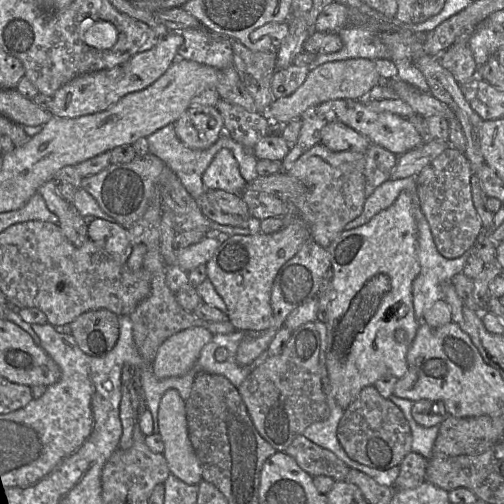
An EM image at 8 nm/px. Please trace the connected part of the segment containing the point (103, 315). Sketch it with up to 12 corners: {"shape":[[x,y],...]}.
{"shape":[[87,311],[70,326],[79,348],[105,356],[119,339],[119,316]]}

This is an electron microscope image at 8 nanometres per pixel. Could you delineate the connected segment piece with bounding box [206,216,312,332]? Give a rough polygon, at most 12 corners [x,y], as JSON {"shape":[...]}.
{"shape":[[300,217],[233,235],[206,263],[238,331],[272,322],[280,268],[312,239]]}

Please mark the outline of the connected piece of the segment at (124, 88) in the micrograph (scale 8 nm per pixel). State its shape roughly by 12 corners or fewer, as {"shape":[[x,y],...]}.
{"shape":[[180,32],[52,96],[52,116],[104,111],[146,89],[178,59]]}

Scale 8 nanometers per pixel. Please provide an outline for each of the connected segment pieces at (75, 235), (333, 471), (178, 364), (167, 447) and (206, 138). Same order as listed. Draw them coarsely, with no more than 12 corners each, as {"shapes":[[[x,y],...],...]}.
{"shapes":[[[56,180],[38,190],[76,247],[88,240],[87,227],[73,202],[64,199]],[[297,436],[284,452],[312,477],[344,481],[351,469]],[[192,327],[166,339],[152,364],[158,379],[182,377],[213,334]],[[161,398],[158,429],[170,474],[198,485],[185,401]],[[213,106],[189,107],[174,123],[187,147],[204,150],[224,132]]]}

